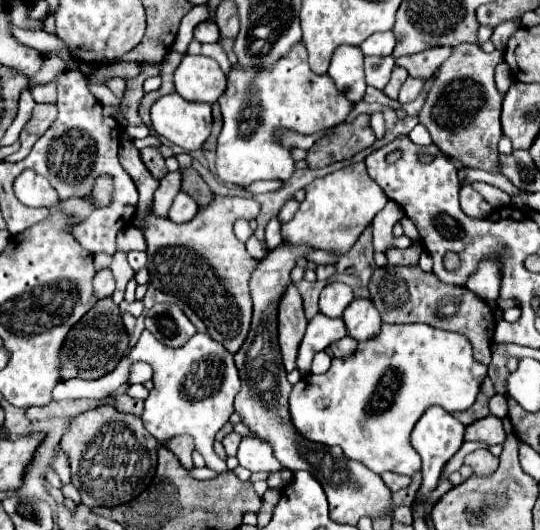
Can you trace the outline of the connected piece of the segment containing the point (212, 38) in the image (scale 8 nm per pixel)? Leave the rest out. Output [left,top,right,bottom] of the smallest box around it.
[194,21,220,43]

